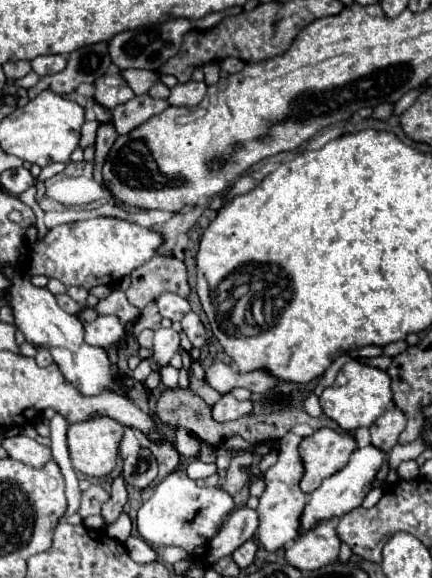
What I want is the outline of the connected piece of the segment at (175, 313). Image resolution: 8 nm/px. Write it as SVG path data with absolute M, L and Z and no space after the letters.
M164 293L156 299L158 303L158 313L170 321L180 321L188 311L190 311L190 305L186 299L174 295L174 293Z

